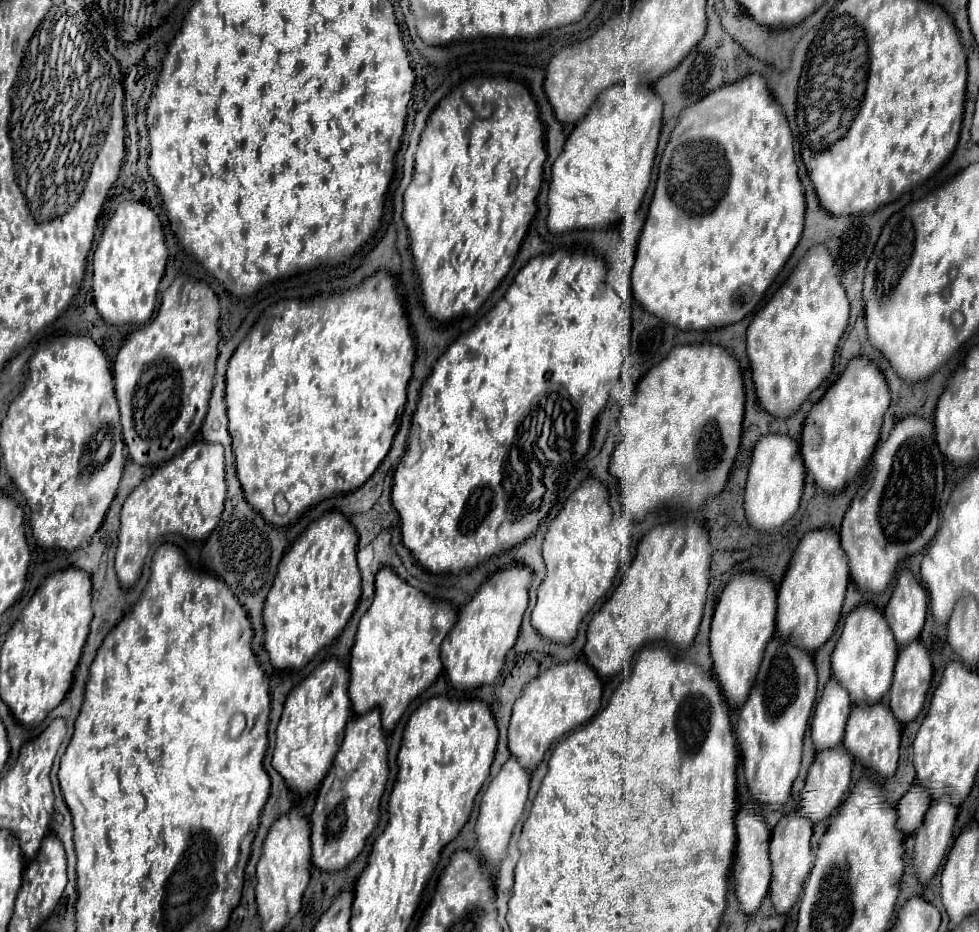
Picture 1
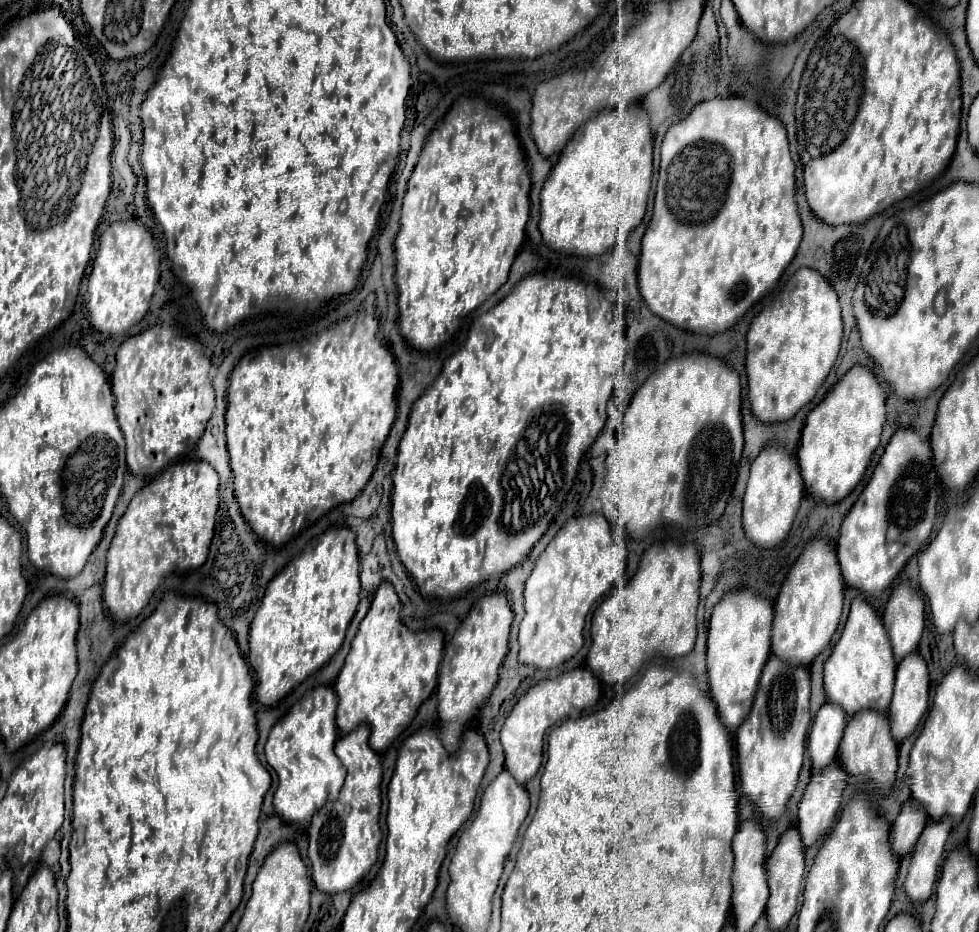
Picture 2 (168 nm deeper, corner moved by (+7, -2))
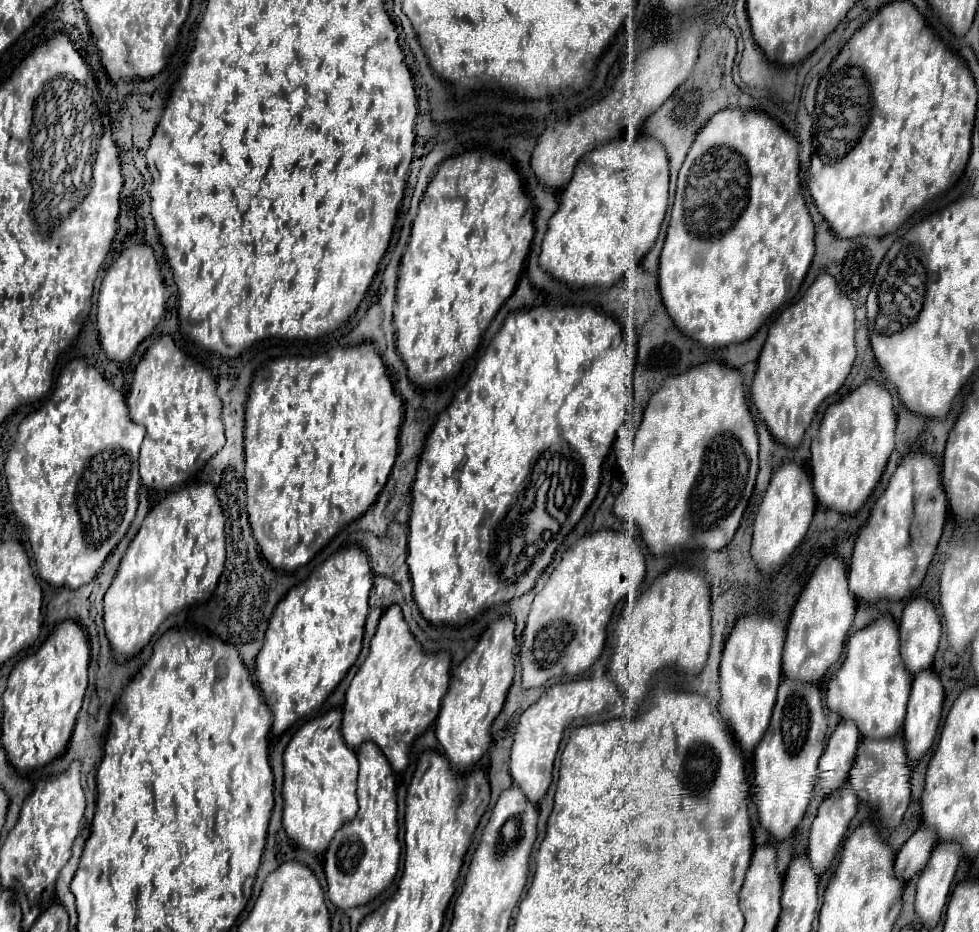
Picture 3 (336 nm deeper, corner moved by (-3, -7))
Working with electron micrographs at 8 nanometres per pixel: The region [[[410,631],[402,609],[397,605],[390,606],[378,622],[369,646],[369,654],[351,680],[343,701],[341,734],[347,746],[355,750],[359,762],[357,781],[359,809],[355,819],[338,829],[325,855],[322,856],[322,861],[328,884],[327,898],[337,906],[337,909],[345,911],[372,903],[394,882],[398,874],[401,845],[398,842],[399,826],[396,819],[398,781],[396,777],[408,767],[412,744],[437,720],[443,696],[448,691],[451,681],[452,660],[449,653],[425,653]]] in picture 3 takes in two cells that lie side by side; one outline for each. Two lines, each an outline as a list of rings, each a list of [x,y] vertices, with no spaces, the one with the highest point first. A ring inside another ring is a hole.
[[[393,605],[384,612],[371,640],[369,654],[351,680],[342,707],[341,734],[347,746],[356,750],[365,742],[377,744],[378,748],[382,749],[383,756],[389,760],[395,774],[406,770],[410,762],[412,744],[437,720],[443,696],[450,685],[450,672],[452,672],[449,653],[425,653],[421,644],[413,636],[413,632],[410,631],[400,607]]]
[[[372,742],[362,743],[355,750],[359,762],[357,781],[357,816],[338,829],[322,856],[330,902],[337,909],[349,911],[372,903],[396,878],[401,845],[398,839],[396,783],[397,774],[381,748]]]

